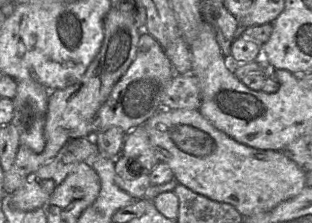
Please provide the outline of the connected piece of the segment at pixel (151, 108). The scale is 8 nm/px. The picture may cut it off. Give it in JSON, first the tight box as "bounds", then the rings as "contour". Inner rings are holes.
{"bounds":[94,32,176,133],"contour":[[[142,32],[136,57],[126,73],[112,89],[108,99],[99,109],[94,121],[94,133],[110,128],[120,128],[128,133],[143,125],[162,108],[162,94],[176,74],[159,42],[149,33]]]}

